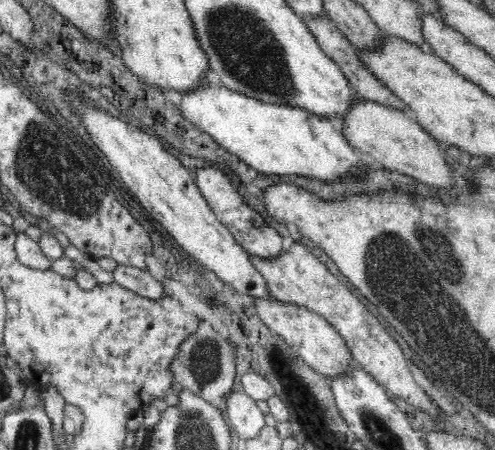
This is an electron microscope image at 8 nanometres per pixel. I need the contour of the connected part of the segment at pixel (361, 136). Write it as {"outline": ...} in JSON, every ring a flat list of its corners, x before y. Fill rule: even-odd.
{"outline":[[360,99,360,102,356,101,355,103,352,106,352,112,348,113,345,119,342,119,341,130,354,148,358,148,360,152,364,152,367,156,372,156,373,160,384,169,408,175,414,180,420,180,420,186,428,184,427,188,450,188,454,184,452,176,450,176,450,172,454,173,454,170,448,168,444,147,421,127,413,116,408,112,382,106,374,101]]}

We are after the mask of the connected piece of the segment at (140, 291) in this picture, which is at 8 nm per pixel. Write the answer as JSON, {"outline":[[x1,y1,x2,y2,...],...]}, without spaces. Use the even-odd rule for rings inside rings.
{"outline":[[118,265,113,271,113,277,114,283,149,300,160,300,165,294,163,284,154,279,148,269]]}

